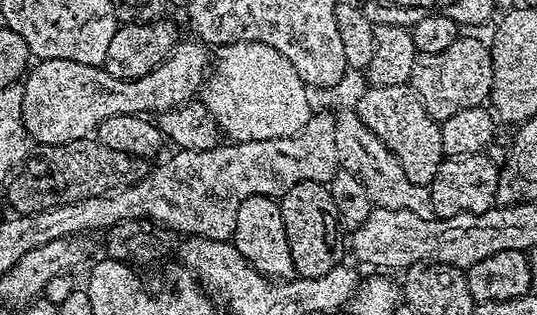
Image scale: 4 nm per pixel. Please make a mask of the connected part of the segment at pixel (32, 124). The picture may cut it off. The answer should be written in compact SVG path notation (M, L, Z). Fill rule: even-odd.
M199 40L191 41L177 41L162 64L141 78L116 78L103 66L78 64L74 60L46 58L37 61L22 82L22 120L29 139L33 143L40 142L41 147L66 144L89 137L102 120L110 120L110 116L152 116L193 101L205 85L210 70L210 50Z

